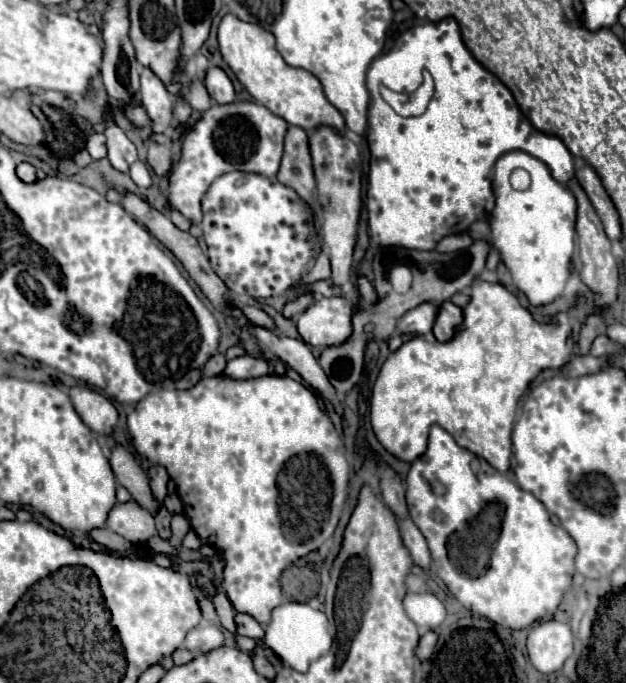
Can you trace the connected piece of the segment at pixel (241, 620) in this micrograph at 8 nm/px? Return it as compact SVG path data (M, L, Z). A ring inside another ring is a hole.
M237 614L237 616L235 616L235 622L237 622L237 632L239 632L241 636L249 636L249 638L255 638L255 640L261 640L261 638L265 636L263 626L261 626L253 616Z

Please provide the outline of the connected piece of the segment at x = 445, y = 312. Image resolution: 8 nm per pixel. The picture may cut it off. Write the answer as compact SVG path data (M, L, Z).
M443 302L439 306L439 312L435 316L435 324L433 324L433 336L439 340L439 342L445 342L449 340L455 330L459 328L463 320L463 312L459 306L451 304L451 302Z

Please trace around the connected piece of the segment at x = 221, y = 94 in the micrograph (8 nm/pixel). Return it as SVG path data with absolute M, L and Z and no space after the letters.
M209 68L205 76L205 88L213 102L217 104L231 104L235 102L235 92L229 76L221 68Z

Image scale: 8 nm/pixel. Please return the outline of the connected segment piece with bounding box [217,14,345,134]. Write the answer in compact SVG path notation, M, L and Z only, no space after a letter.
M225 14L217 28L219 52L229 64L237 80L245 90L273 114L287 120L287 124L299 126L307 132L313 132L317 126L331 126L337 132L345 132L345 120L341 112L325 98L321 82L303 68L291 68L275 48L275 36L259 24L247 24L235 14Z

